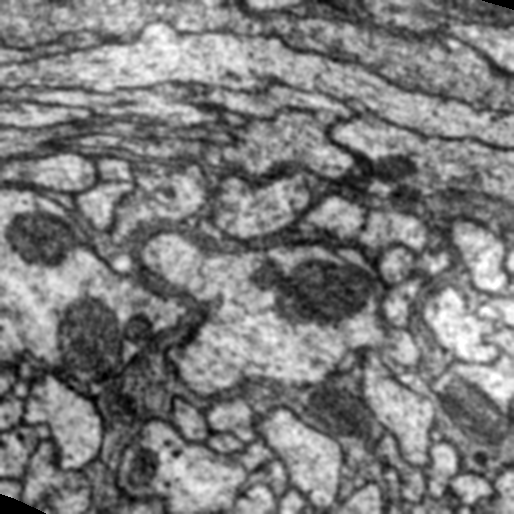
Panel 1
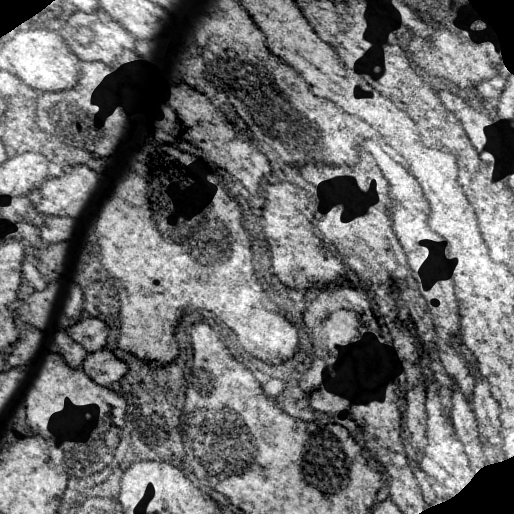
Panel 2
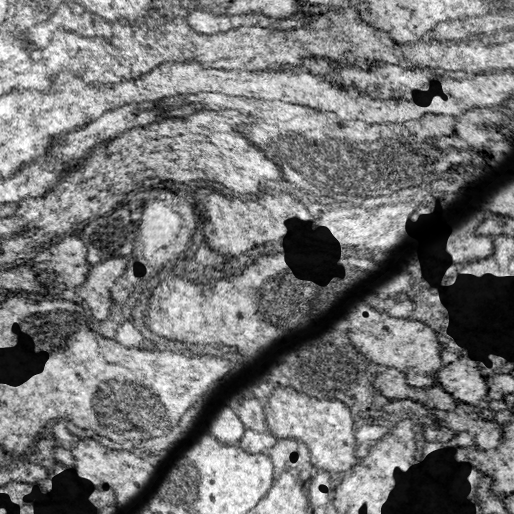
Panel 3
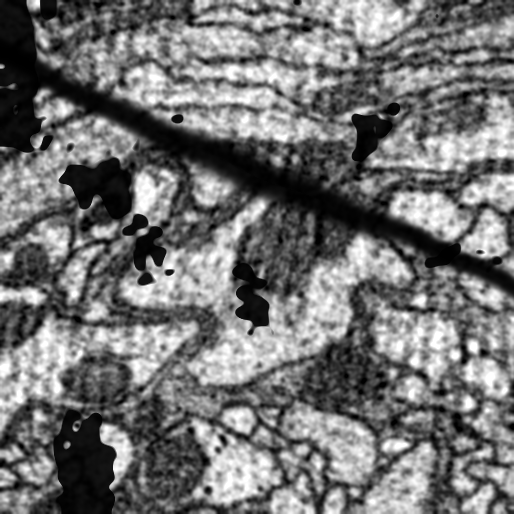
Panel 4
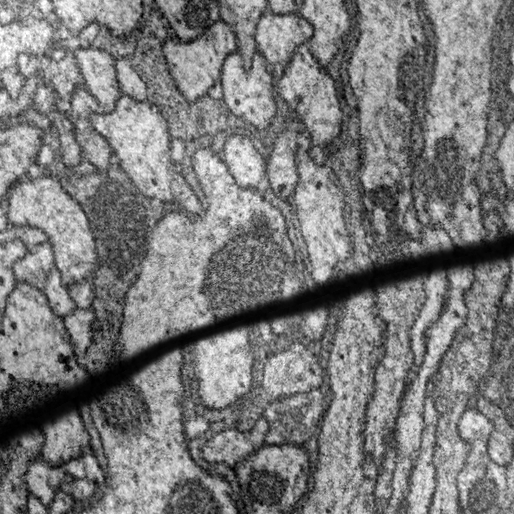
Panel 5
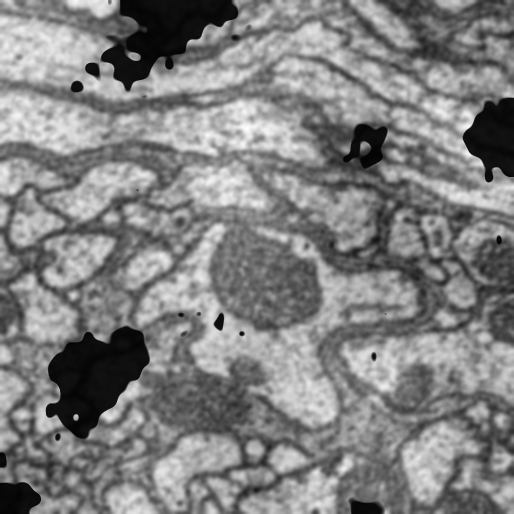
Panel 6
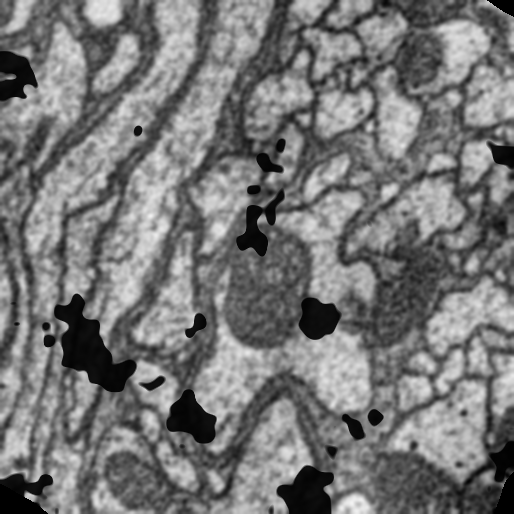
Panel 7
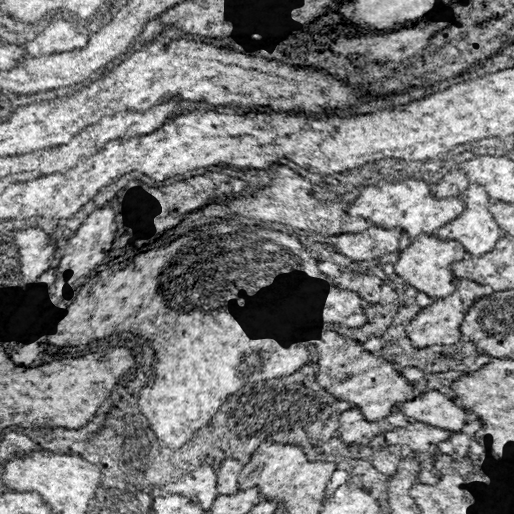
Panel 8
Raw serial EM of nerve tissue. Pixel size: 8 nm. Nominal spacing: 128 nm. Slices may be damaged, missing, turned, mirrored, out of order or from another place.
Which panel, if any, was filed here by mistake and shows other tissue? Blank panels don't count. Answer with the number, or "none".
none

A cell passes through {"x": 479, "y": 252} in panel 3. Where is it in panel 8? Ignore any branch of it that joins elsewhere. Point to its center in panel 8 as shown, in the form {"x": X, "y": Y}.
{"x": 428, "y": 265}

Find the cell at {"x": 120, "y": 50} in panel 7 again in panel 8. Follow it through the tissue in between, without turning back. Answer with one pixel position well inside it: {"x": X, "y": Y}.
{"x": 399, "y": 44}

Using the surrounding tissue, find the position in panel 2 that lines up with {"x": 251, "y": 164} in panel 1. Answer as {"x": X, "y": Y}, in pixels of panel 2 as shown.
{"x": 331, "y": 229}

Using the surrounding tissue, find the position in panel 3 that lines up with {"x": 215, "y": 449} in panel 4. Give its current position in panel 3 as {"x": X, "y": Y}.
{"x": 203, "y": 469}

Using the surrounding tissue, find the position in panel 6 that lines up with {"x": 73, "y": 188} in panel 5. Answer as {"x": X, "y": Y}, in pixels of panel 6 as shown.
{"x": 154, "y": 442}

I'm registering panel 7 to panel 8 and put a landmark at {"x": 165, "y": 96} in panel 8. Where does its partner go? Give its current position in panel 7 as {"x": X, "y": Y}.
{"x": 75, "y": 249}

